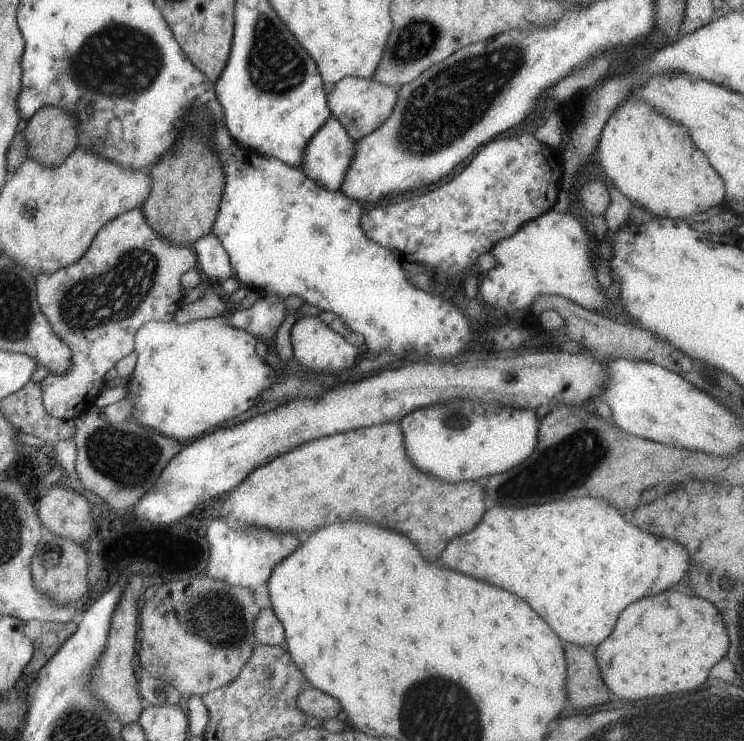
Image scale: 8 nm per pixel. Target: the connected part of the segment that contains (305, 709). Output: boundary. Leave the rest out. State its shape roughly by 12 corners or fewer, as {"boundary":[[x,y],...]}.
{"boundary":[[309,686],[296,696],[303,714],[322,721],[341,710],[335,698]]}

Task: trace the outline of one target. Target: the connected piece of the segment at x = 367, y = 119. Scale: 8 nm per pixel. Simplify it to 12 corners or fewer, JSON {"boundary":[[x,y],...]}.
{"boundary":[[340,78],[326,103],[352,141],[379,126],[396,88]]}

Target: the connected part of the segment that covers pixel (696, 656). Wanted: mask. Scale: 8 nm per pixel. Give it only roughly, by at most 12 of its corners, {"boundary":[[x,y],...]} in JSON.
{"boundary":[[628,604],[595,658],[635,702],[697,688],[726,656],[713,604]]}

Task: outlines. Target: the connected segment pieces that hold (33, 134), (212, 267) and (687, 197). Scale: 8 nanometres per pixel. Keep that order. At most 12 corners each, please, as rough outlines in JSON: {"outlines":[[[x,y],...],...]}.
{"outlines":[[[44,106],[26,120],[27,158],[60,165],[76,147],[76,119]],[[211,234],[192,246],[204,279],[233,277],[229,257]],[[619,106],[596,146],[605,181],[653,216],[720,206],[687,130]]]}

